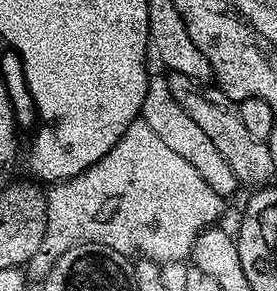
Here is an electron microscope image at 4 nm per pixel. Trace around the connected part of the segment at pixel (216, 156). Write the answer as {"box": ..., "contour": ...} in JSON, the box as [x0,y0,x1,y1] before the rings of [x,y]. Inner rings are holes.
{"box":[140,78,239,193],"contour":[[[150,78],[147,95],[143,97],[140,118],[147,125],[151,125],[151,129],[155,129],[155,134],[174,153],[179,153],[179,157],[183,157],[183,161],[191,161],[191,165],[195,165],[195,170],[199,172],[199,177],[203,177],[203,181],[207,181],[207,185],[211,185],[211,189],[215,189],[218,193],[238,190],[239,184],[235,173],[231,173],[231,165],[227,165],[227,161],[223,161],[221,154],[212,145],[203,141],[199,125],[195,125],[195,121],[191,121],[191,117],[187,117],[187,113],[183,113],[183,109],[175,101],[175,97],[171,97],[171,89],[164,78]]]}

